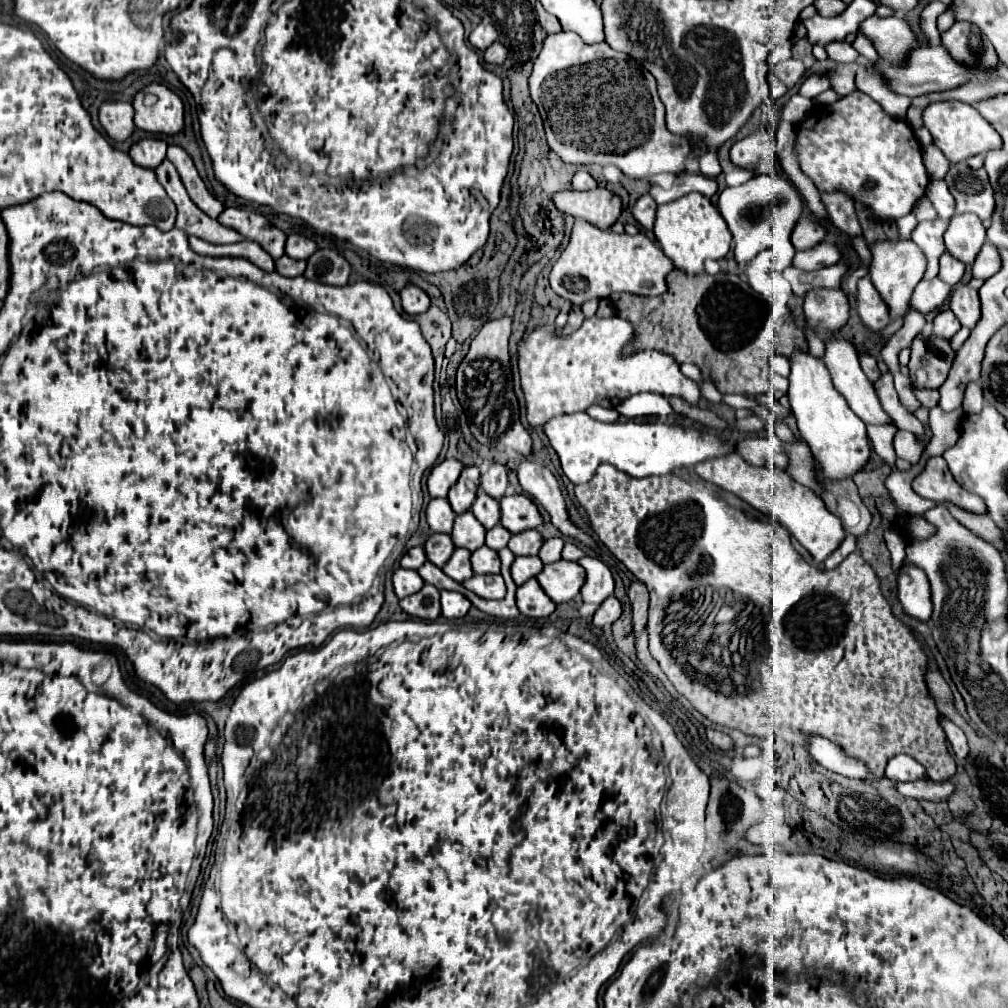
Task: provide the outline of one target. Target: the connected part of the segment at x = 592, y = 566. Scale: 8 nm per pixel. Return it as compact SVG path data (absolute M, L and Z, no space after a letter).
M583 556L579 560L579 564L587 572L587 580L581 588L583 602L601 604L605 598L609 598L613 594L613 588L615 588L611 570L599 558L591 558L591 556Z

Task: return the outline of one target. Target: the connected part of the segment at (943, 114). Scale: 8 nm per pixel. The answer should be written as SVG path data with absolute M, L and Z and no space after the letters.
M935 102L923 110L923 122L933 136L933 144L937 144L943 154L951 162L961 162L977 154L985 154L989 150L1001 148L1001 136L995 128L969 104L963 102Z

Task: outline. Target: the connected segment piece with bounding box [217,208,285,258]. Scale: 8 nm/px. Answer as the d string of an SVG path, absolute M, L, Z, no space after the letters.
M225 208L225 212L221 212L217 220L223 226L237 230L247 240L261 244L263 250L267 250L273 258L285 254L285 234L279 228L271 226L261 214L245 212L239 208Z

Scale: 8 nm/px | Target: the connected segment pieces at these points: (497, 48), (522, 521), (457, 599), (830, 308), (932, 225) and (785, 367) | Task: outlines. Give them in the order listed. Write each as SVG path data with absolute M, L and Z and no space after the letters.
M493 42L485 50L485 62L489 62L489 64L503 64L507 56L509 56L509 48L503 46L501 42Z
M523 494L503 496L501 500L501 524L511 532L523 532L529 528L537 528L543 522L537 506L531 498Z
M449 590L441 592L441 614L445 618L449 618L449 620L463 618L469 608L471 608L471 602L463 594L449 592Z
M813 288L803 300L805 318L821 336L837 332L849 320L849 300L841 288Z
M935 218L931 222L919 222L911 232L911 240L927 256L927 272L923 278L935 276L939 272L939 256L945 252L945 244L943 244L945 230L947 230L947 222L941 218Z
M773 354L771 356L771 368L781 374L781 376L789 376L789 360L785 356L779 356L779 354Z

